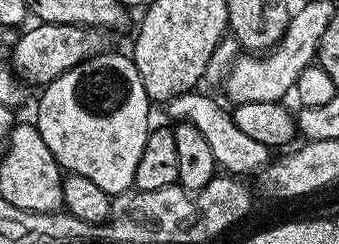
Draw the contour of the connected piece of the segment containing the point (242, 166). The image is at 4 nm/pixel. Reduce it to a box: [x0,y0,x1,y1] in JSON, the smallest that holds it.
[166,91,270,178]

